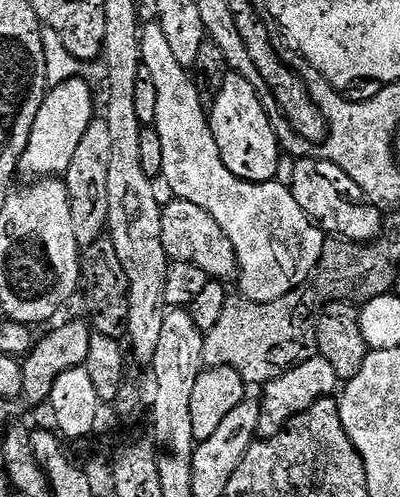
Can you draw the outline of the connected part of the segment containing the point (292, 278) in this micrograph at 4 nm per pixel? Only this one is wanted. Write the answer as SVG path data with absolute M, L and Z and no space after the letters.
M158 21L151 22L143 24L140 32L140 48L144 58L143 70L150 73L154 89L158 89L158 109L154 126L158 137L162 137L162 179L168 182L169 189L173 191L171 194L175 198L185 199L206 209L206 213L210 213L210 217L214 217L214 221L222 225L222 233L226 233L226 237L230 237L230 245L234 245L238 280L240 279L239 294L243 298L269 303L295 291L298 287L303 287L309 282L313 272L319 268L325 232L309 219L302 205L294 201L289 188L275 181L248 183L230 173L230 169L226 169L222 153L214 141L212 124L206 114L206 104L199 97L195 78L190 74L189 68L178 65L174 53L170 50L170 41L166 41L166 33L162 33L162 25Z

